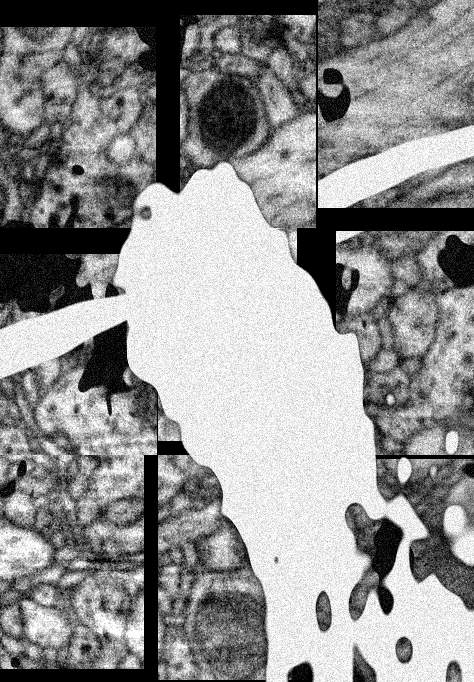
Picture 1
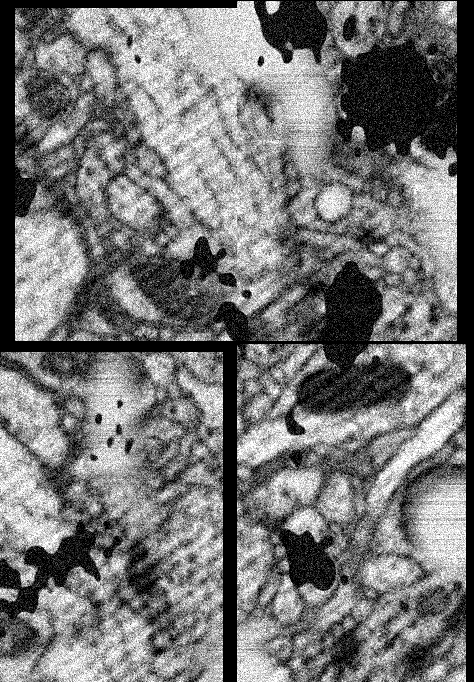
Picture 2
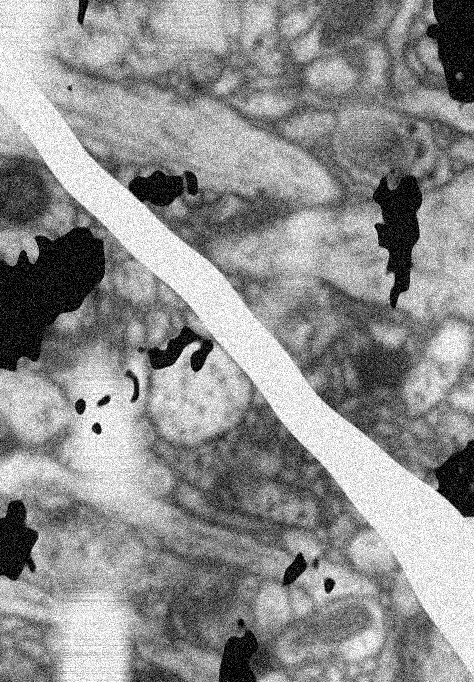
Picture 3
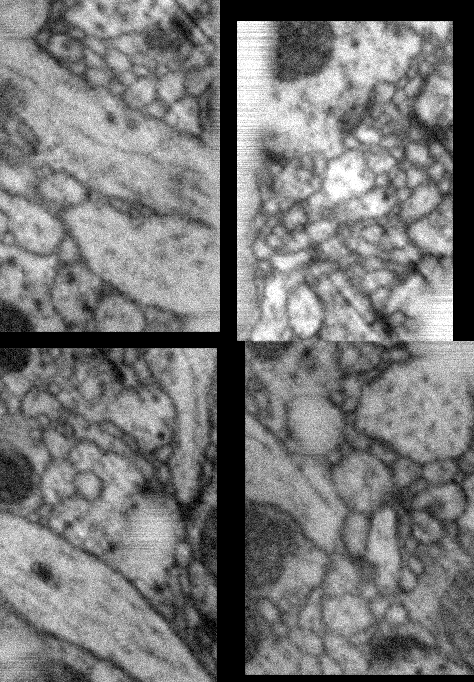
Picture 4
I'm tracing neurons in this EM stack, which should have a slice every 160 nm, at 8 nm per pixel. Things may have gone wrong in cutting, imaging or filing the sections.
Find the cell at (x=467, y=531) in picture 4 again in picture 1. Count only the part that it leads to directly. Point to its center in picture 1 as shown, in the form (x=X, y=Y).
(x=222, y=551)

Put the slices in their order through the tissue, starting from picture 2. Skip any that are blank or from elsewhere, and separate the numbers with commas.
2, 3, 1, 4

